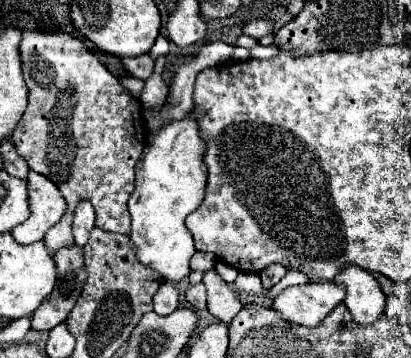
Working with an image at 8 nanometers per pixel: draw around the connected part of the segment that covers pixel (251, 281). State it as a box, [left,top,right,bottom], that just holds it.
[232,272,268,296]

